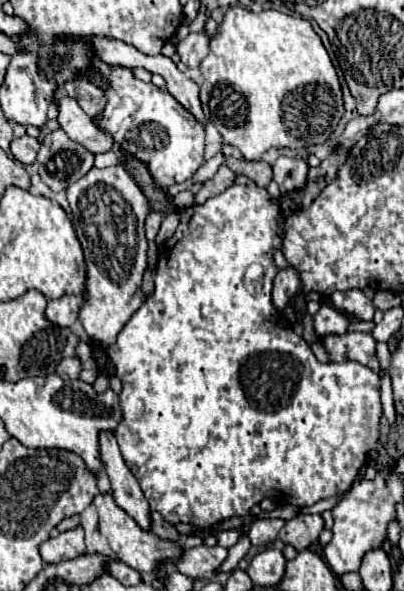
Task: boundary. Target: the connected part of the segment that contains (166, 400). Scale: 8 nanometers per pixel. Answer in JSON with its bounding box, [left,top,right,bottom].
[108,183,380,527]

